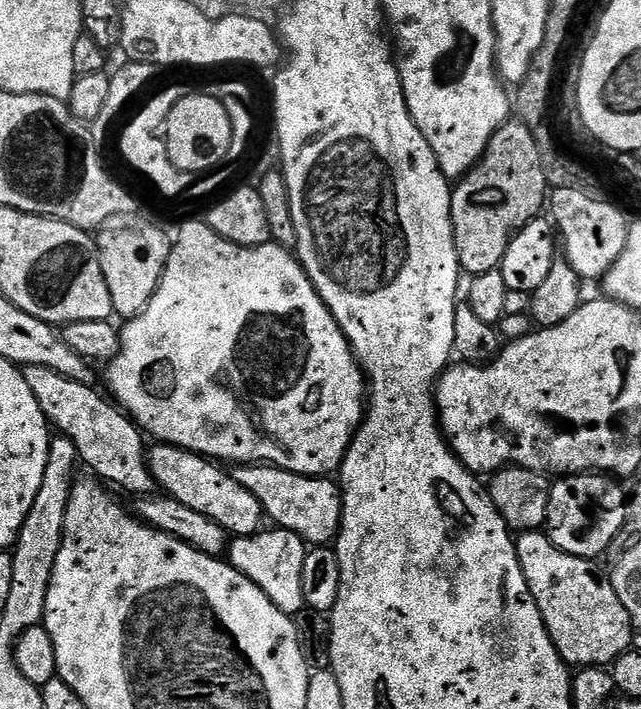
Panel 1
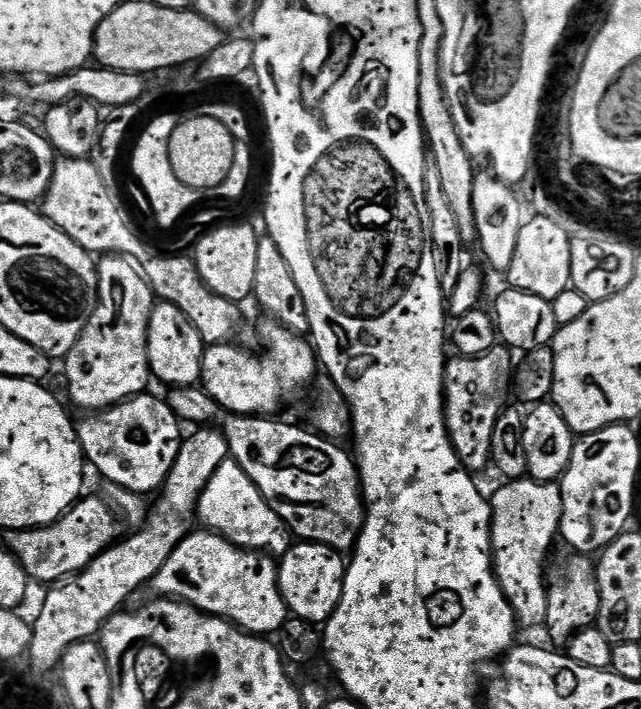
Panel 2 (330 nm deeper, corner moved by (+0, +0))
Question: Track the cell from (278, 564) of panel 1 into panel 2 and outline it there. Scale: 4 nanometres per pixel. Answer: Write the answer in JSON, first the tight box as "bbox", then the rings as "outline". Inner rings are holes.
{"bbox":[150,531,290,637],"outline":[[[189,531],[187,536],[178,542],[165,565],[150,581],[150,588],[156,591],[153,593],[160,598],[182,600],[209,616],[220,616],[254,636],[267,637],[269,634],[279,633],[280,627],[288,621],[290,613],[280,593],[280,570],[277,561],[269,553],[231,544],[218,532],[199,531]]]}

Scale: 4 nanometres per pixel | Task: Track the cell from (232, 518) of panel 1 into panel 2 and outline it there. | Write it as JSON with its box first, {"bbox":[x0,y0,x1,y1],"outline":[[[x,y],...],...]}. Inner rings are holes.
{"bbox":[78,394,182,494],"outline":[[[141,394],[131,396],[129,400],[124,400],[121,404],[116,404],[112,408],[102,408],[93,411],[84,421],[79,421],[78,435],[80,438],[80,449],[84,451],[85,461],[92,464],[109,480],[109,485],[117,488],[125,488],[127,492],[137,494],[155,493],[164,484],[164,480],[170,474],[171,467],[174,466],[175,456],[179,452],[182,441],[180,427],[182,421],[174,414],[174,410],[168,405],[167,399],[160,400],[153,394]]]}

